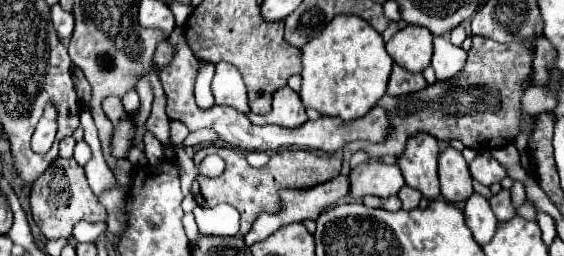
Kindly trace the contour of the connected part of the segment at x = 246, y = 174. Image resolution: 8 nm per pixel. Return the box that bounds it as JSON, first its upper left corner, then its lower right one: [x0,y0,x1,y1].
[192,148,342,236]

